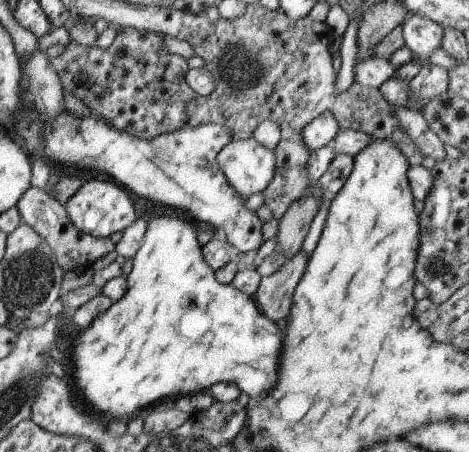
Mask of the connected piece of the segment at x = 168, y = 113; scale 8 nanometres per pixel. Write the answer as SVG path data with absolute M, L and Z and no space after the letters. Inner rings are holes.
M121 27L106 49L72 41L65 46L63 56L49 58L49 61L58 73L64 91L82 91L82 97L86 93L84 105L91 115L102 117L114 129L138 139L152 139L186 124L186 103L197 96L184 81L185 57L168 53L162 40L163 37L154 33Z

